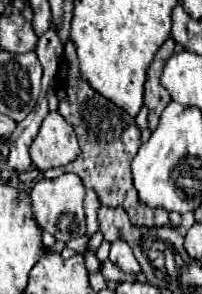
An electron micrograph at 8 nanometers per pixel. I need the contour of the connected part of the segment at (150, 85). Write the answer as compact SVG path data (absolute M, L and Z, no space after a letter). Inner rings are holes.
M168 39L162 49L156 53L150 69L148 69L148 77L146 77L146 93L144 93L144 103L148 107L148 127L154 131L160 119L160 113L166 109L166 105L172 101L170 93L160 85L160 75L162 69L168 61L168 57L174 51L174 39Z

